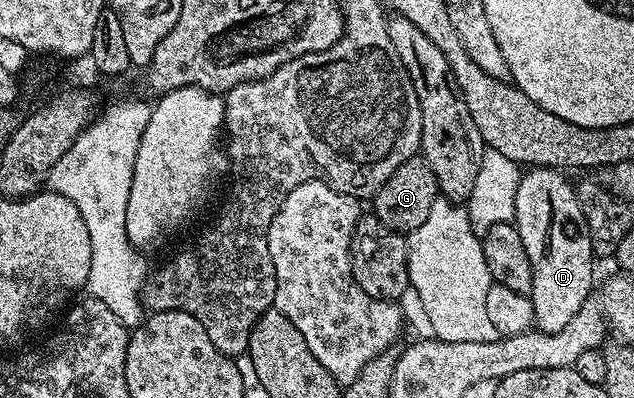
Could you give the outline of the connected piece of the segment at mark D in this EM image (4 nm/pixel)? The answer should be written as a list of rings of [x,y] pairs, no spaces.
[[[534,165],[527,171],[530,172],[519,183],[517,180],[512,191],[512,222],[520,233],[520,241],[524,241],[524,249],[528,249],[528,261],[532,261],[532,293],[528,296],[528,307],[537,330],[559,331],[580,313],[584,301],[595,290],[596,256],[575,184],[570,184],[561,170],[552,167]]]

